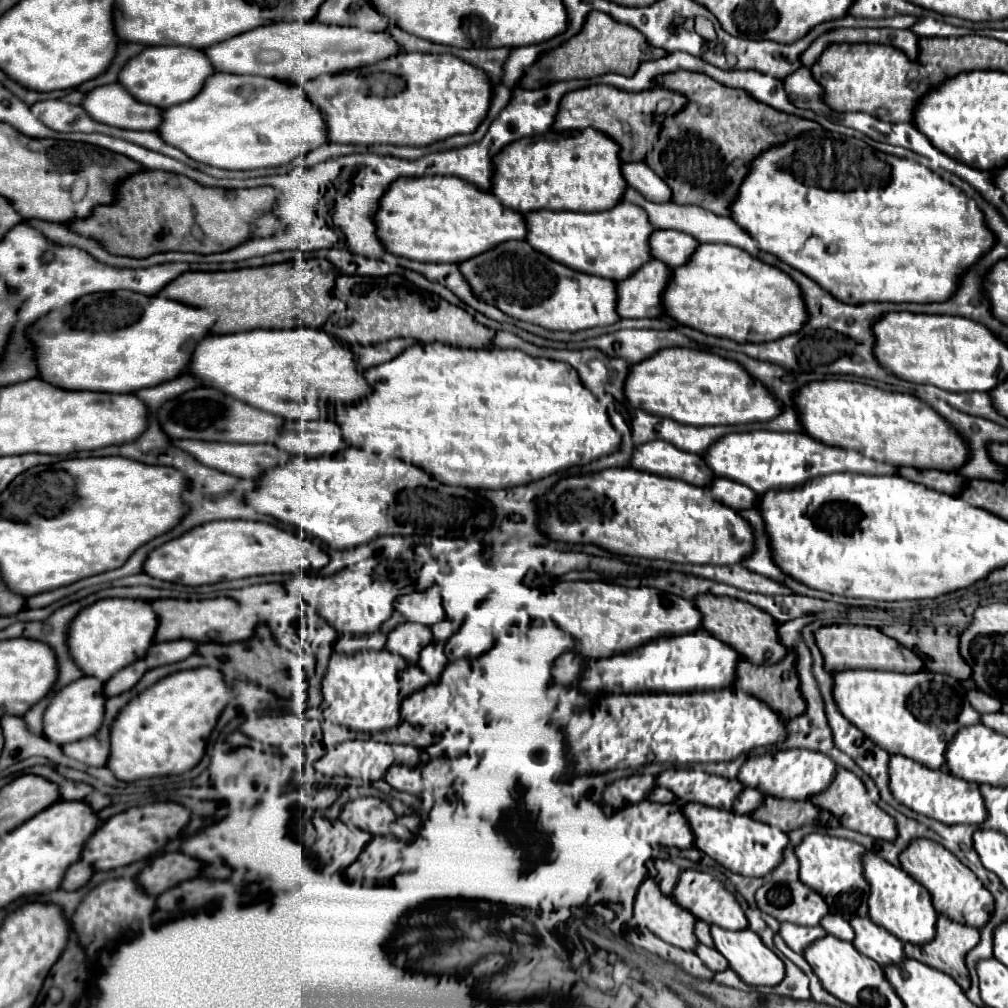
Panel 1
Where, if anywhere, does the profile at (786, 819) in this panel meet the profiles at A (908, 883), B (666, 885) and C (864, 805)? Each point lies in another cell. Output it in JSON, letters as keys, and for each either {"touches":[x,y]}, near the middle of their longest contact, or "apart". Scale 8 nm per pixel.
{"A":"apart","B":"apart","C":{"touches":[815,805]}}

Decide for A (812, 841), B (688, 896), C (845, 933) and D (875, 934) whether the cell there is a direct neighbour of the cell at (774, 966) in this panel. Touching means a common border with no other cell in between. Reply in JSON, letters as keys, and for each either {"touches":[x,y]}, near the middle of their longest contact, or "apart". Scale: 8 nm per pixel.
{"A":"apart","B":{"touches":[728,929]},"C":"apart","D":"apart"}

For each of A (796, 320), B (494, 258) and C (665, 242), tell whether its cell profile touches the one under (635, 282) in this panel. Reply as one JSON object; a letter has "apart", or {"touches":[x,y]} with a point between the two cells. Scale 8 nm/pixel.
{"A":{"touches":[663,291]},"B":{"touches":[615,300]},"C":{"touches":[662,262]}}

